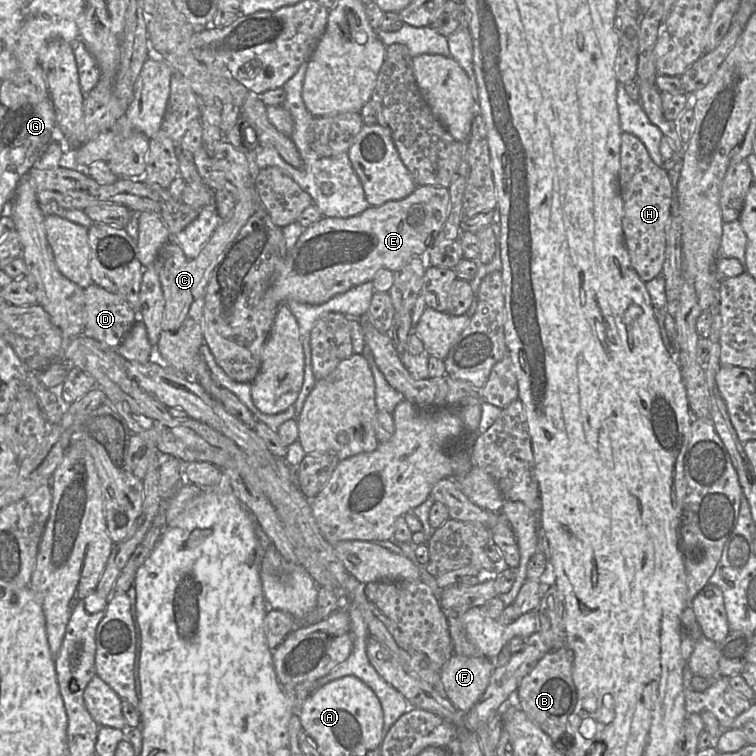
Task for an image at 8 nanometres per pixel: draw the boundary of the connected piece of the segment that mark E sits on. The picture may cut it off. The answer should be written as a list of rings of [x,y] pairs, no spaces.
[[[417,186],[404,199],[388,201],[380,206],[371,206],[362,213],[349,218],[323,217],[308,225],[294,248],[276,271],[270,285],[270,297],[278,304],[288,300],[320,305],[366,282],[371,282],[376,272],[388,269],[396,272],[415,256],[426,255],[440,233],[451,211],[448,188]]]

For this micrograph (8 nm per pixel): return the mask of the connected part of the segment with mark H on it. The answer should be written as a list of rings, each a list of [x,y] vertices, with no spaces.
[[[624,131],[621,135],[618,181],[623,202],[624,243],[631,266],[646,283],[662,272],[672,222],[673,187],[666,170],[652,161],[644,144],[633,134]]]

